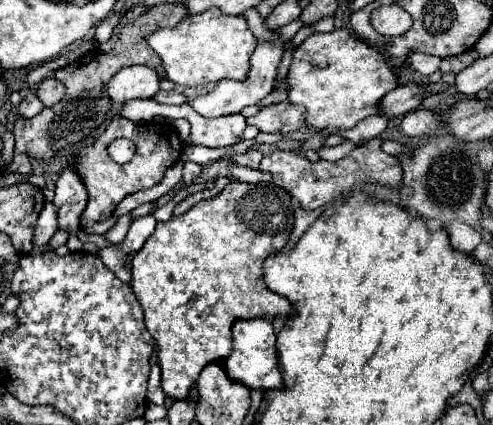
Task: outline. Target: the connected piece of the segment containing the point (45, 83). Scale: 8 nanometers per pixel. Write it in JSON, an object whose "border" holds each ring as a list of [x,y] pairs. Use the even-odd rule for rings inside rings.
{"border":[[[55,77],[43,79],[37,87],[37,97],[43,101],[45,107],[59,103],[59,99],[63,99],[63,95],[65,95],[65,85],[61,81],[57,81]]]}

